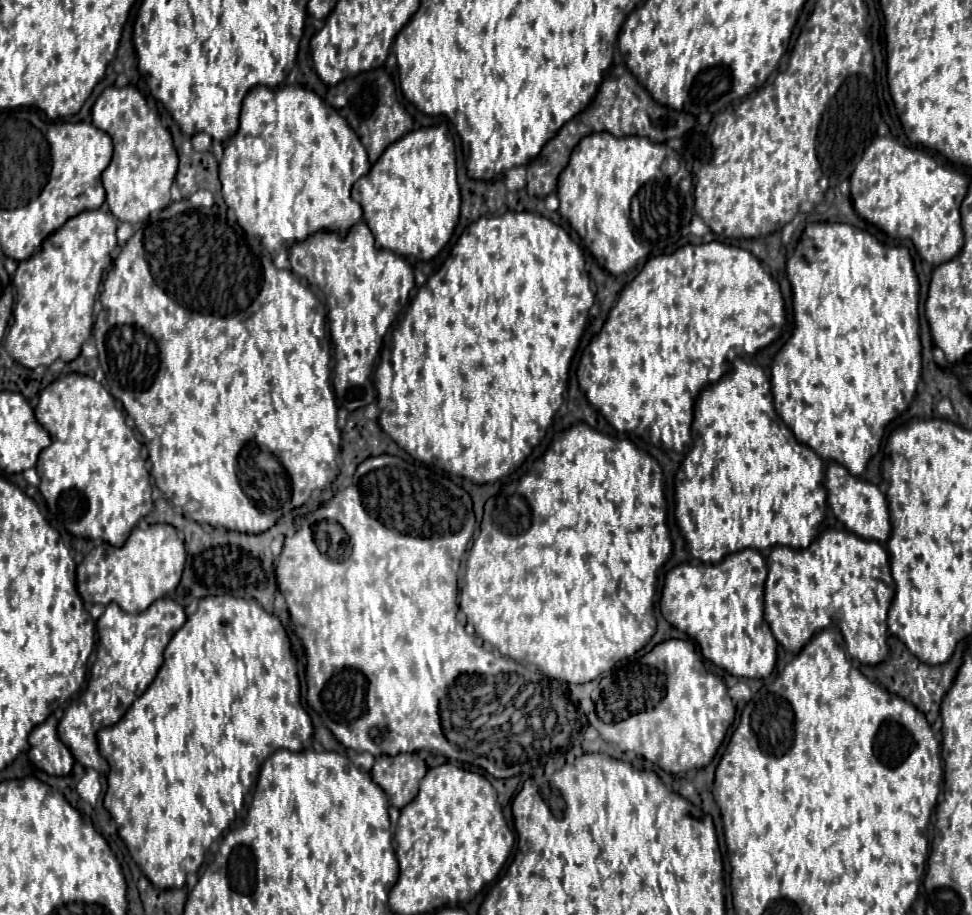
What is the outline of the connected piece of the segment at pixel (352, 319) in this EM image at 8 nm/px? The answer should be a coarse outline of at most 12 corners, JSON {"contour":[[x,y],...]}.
{"contour":[[365,222],[289,250],[321,289],[337,406],[377,400],[381,342],[415,290]]}

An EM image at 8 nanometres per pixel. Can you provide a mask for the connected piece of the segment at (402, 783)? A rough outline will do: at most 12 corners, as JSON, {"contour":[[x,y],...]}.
{"contour":[[417,754],[379,756],[371,778],[401,810],[427,766]]}

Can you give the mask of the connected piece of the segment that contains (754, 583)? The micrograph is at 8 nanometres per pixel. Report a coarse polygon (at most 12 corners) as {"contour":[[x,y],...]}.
{"contour":[[741,550],[667,572],[661,614],[715,666],[767,678],[767,562]]}

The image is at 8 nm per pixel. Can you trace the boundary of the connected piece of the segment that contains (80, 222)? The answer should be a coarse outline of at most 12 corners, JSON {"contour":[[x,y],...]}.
{"contour":[[113,214],[69,218],[19,262],[5,350],[71,362],[117,248]]}

